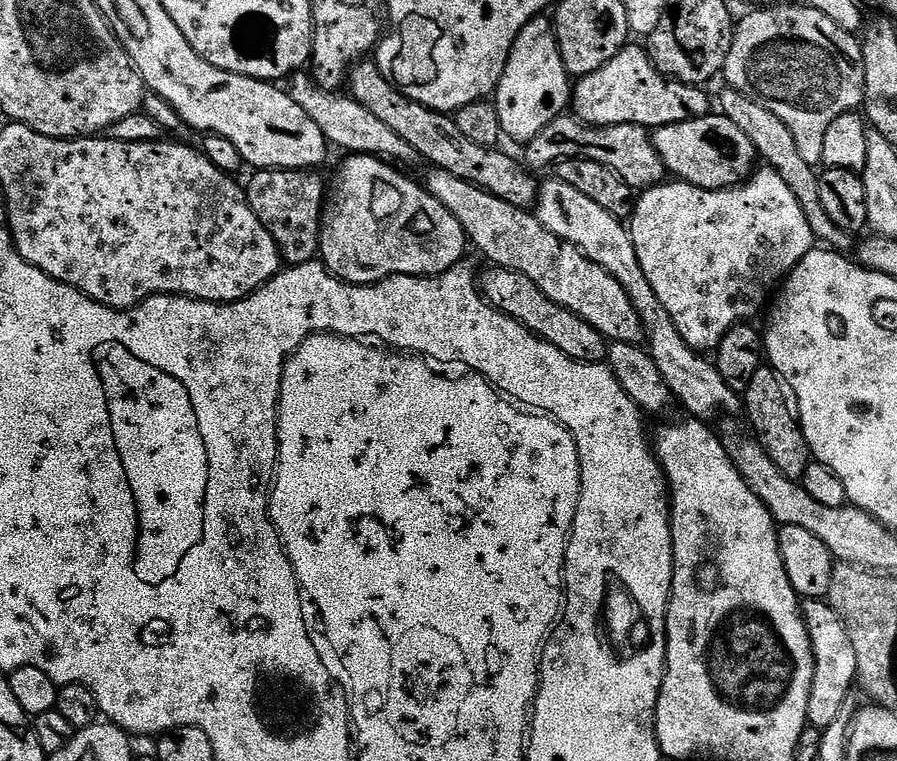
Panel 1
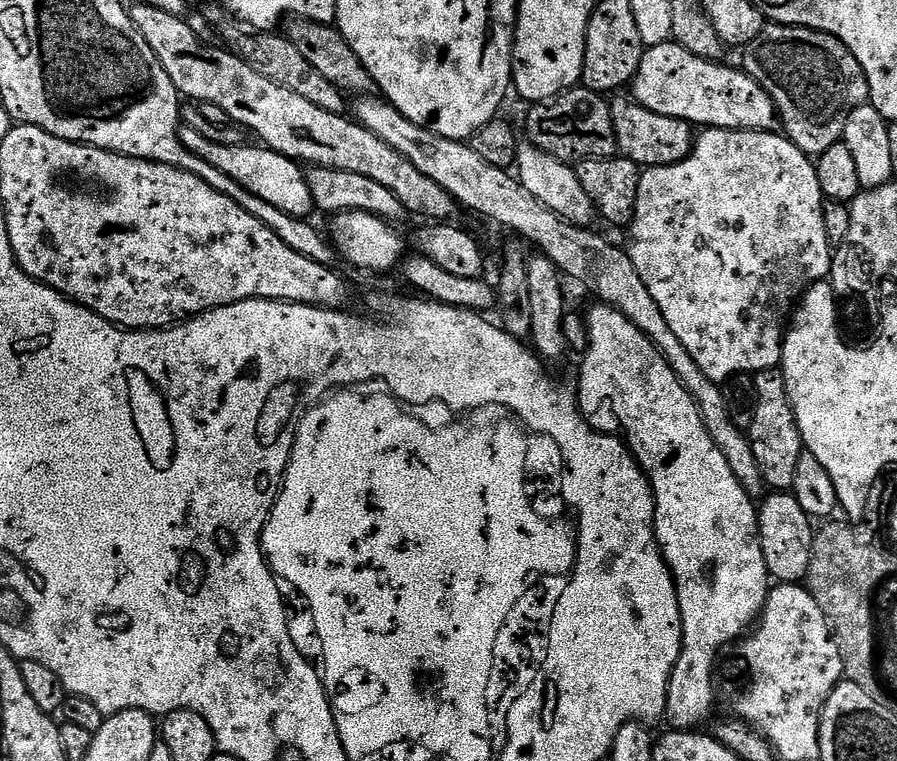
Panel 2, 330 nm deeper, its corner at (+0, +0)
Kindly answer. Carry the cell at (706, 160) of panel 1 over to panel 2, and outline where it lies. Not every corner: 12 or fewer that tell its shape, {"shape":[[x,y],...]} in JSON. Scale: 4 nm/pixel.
{"shape":[[612,100],[619,155],[644,168],[679,164],[686,120]]}

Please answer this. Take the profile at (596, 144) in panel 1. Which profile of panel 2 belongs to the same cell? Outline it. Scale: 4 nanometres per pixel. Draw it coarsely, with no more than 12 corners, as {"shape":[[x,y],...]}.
{"shape":[[577,86],[531,105],[527,139],[565,162],[617,155],[609,101]]}

